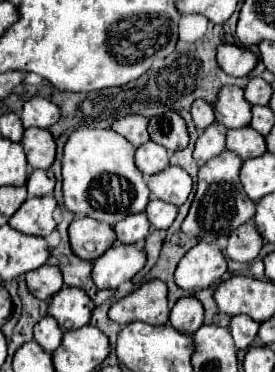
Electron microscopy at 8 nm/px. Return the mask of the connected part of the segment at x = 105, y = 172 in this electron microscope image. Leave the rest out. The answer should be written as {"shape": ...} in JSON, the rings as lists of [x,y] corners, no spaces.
{"shape":[[[79,128],[75,130],[63,148],[63,204],[77,216],[89,216],[93,220],[115,226],[119,220],[145,212],[149,202],[149,188],[143,174],[133,160],[135,148],[123,136],[113,130]]]}

